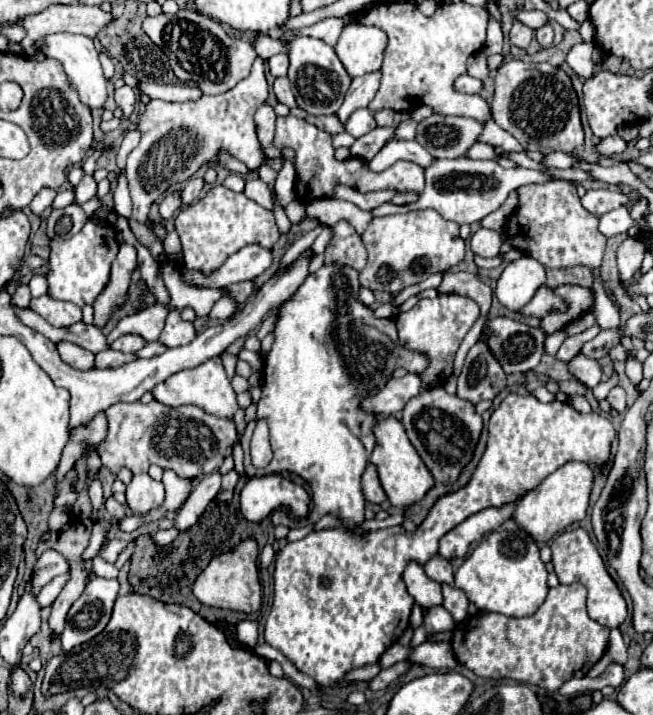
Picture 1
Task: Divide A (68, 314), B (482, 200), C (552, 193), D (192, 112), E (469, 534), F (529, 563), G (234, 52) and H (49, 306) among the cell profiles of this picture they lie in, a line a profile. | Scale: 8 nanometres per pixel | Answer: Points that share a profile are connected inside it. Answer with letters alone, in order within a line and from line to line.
A H
B
C
D
E
F
G

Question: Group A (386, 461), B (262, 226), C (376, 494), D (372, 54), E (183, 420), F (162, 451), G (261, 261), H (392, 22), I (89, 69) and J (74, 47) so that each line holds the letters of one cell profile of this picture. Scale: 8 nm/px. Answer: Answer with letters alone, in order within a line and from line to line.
A
B
C
D
E F
G
H
I J

